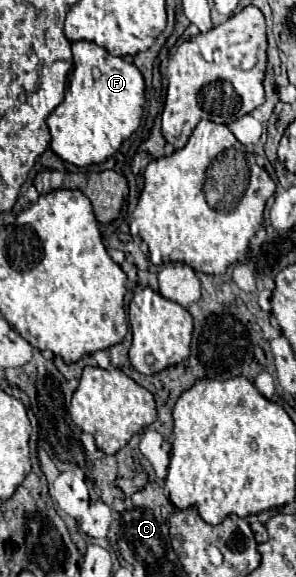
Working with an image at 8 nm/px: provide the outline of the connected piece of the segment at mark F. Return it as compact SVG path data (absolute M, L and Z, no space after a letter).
M75 42L73 44L73 72L69 76L69 86L65 90L65 100L51 112L47 126L51 132L51 150L65 162L75 166L99 164L111 158L123 140L127 140L141 124L145 104L145 84L141 72L125 62L123 58L111 56L105 48L95 42Z

